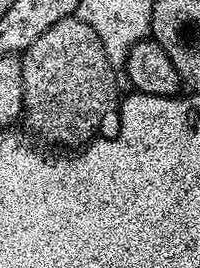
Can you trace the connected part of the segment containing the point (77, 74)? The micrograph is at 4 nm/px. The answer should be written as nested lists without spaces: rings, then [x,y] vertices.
[[[77,17],[64,21],[56,21],[48,33],[42,34],[27,51],[21,52],[22,68],[24,69],[24,123],[30,126],[31,136],[39,135],[46,143],[55,143],[58,149],[74,149],[85,145],[99,134],[98,126],[106,119],[106,114],[113,112],[118,95],[118,79],[116,69],[108,61],[104,53],[104,45],[92,25]]]

